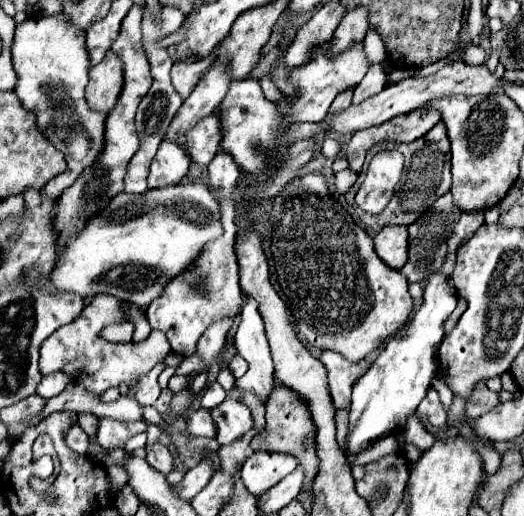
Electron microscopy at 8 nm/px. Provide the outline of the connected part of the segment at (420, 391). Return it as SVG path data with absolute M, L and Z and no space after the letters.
M434 273L424 287L424 303L412 317L412 321L388 341L386 349L378 355L370 371L354 385L350 407L350 433L348 433L348 461L378 439L396 429L404 429L410 413L416 411L424 399L432 379L438 375L438 347L444 339L444 319L454 311L458 301L456 287L444 273Z

